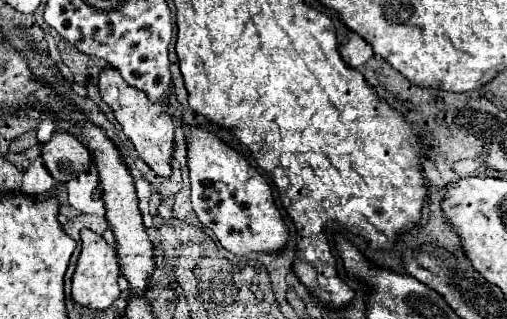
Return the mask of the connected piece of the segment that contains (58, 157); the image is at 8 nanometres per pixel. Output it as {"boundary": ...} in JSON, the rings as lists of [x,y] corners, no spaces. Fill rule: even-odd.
{"boundary":[[[58,130],[50,142],[42,144],[42,158],[48,172],[60,180],[68,182],[90,166],[90,150],[70,132]]]}

